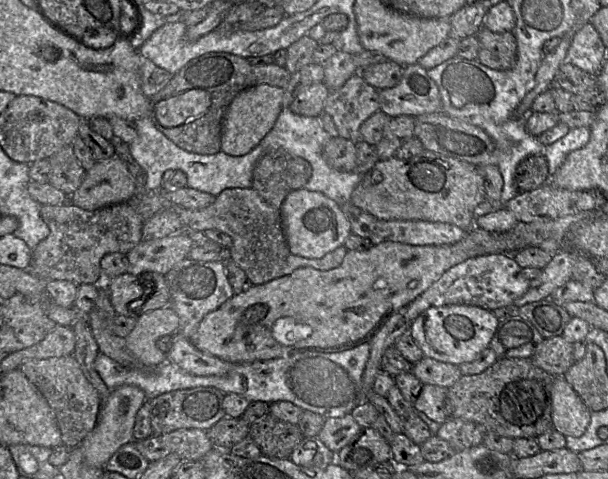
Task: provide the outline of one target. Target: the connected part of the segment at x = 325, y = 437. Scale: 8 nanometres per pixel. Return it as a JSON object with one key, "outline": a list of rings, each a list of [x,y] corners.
{"outline":[[[351,414],[325,419],[318,439],[332,452],[338,453],[361,431],[360,425]]]}

